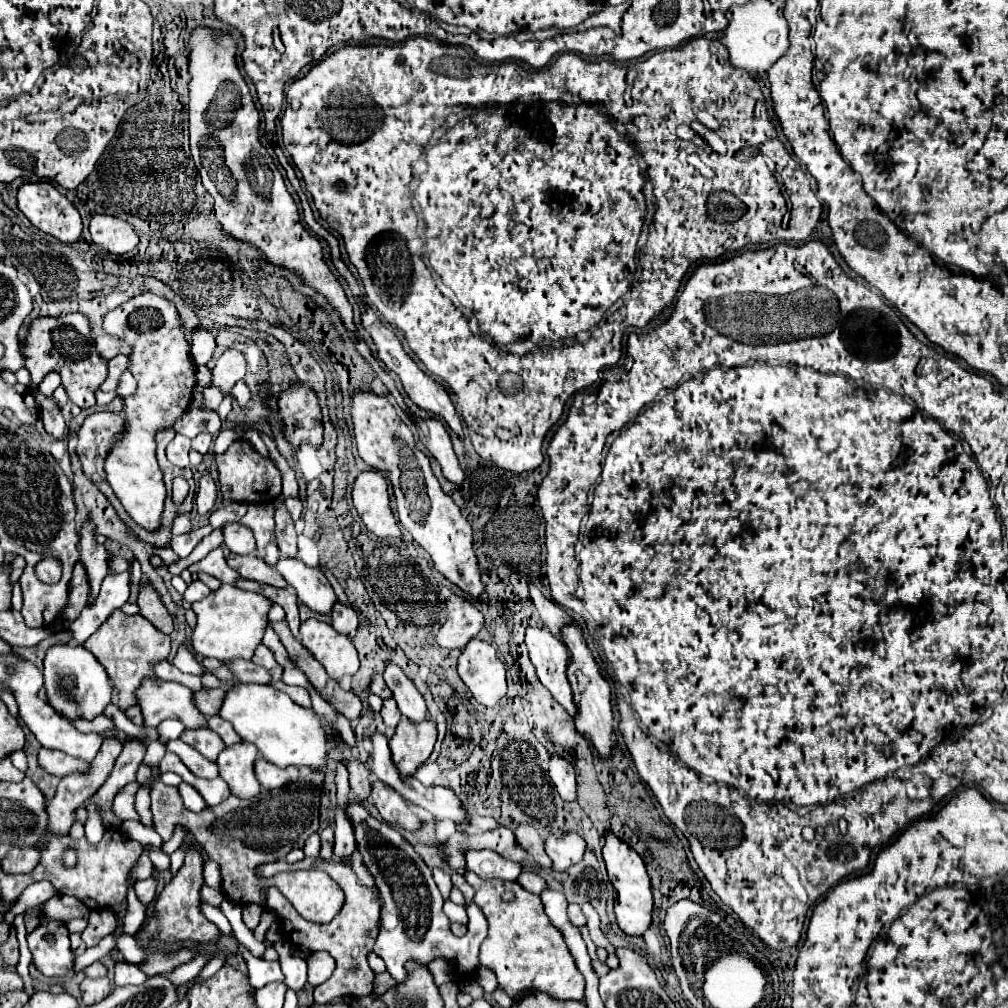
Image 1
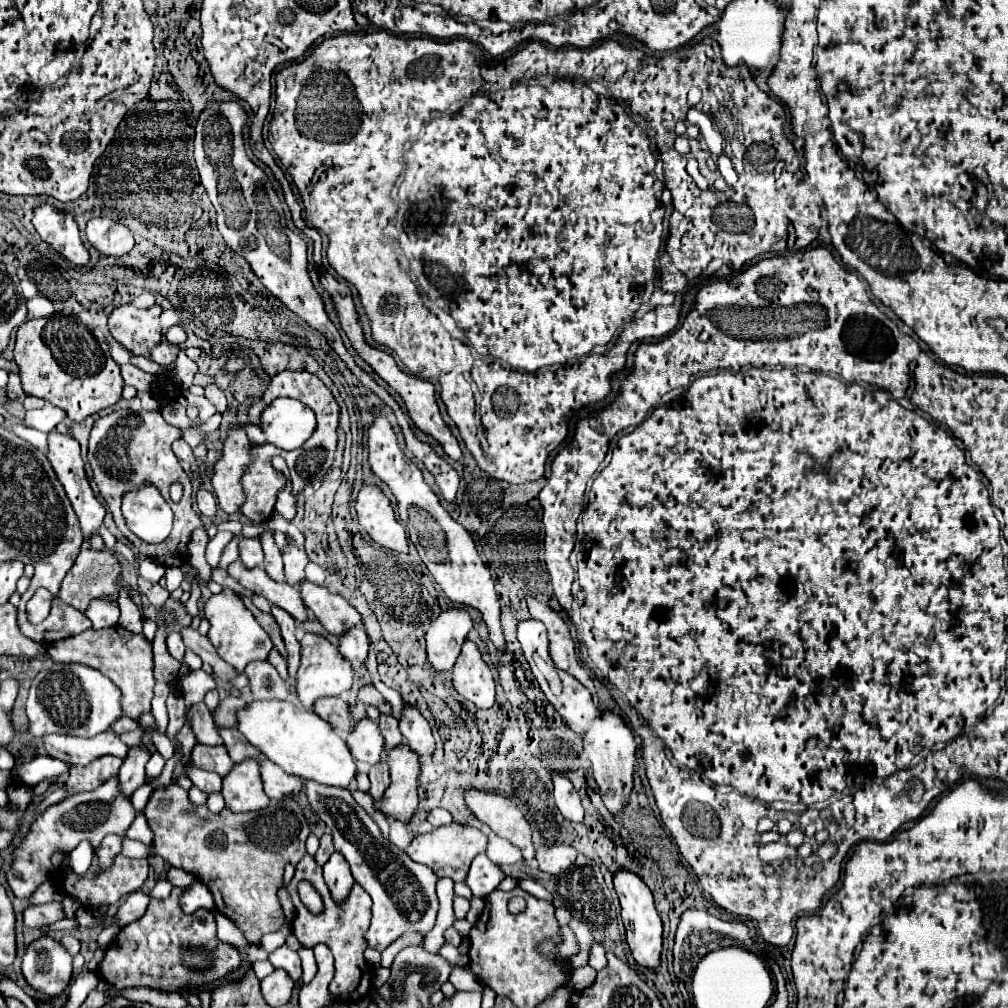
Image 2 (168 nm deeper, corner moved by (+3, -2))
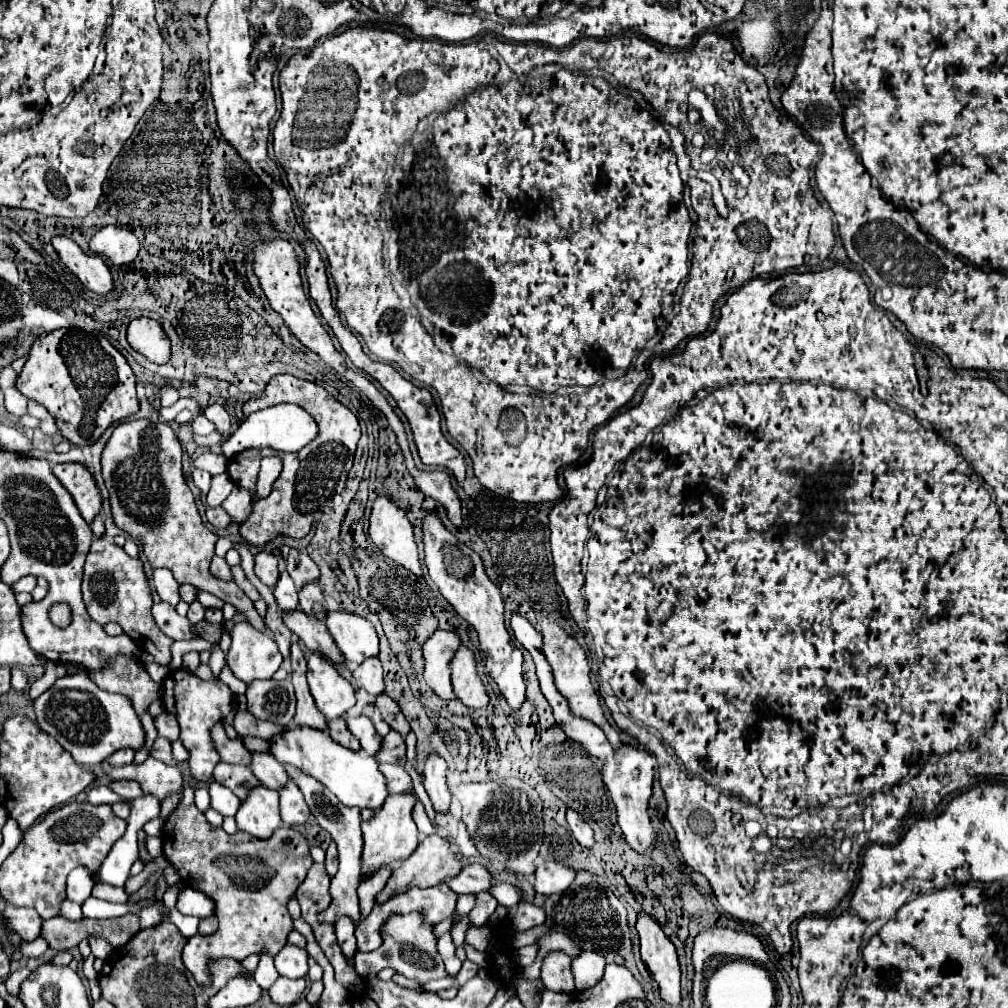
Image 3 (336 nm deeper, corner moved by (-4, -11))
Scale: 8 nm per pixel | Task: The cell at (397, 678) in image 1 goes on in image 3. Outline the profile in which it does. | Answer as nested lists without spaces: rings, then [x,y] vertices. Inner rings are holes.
[[[431,752],[425,758],[423,778],[425,778],[425,790],[433,802],[433,808],[439,812],[445,812],[451,804],[451,794],[447,790],[447,762],[441,758],[441,754]]]

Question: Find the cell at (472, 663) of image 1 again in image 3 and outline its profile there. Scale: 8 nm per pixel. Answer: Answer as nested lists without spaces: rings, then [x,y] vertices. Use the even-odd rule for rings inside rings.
[[[459,646],[453,662],[451,662],[451,678],[455,696],[467,708],[487,708],[489,694],[477,676],[477,660],[475,652],[469,646]]]

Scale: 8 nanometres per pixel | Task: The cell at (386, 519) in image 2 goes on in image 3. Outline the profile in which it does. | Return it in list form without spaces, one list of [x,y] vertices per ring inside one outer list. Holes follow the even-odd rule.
[[[375,498],[369,516],[369,536],[387,558],[411,570],[413,574],[421,574],[419,552],[413,540],[413,526],[409,524],[405,512],[389,498]]]

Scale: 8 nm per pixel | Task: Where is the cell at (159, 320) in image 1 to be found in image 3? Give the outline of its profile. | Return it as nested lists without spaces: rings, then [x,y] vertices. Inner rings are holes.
[[[135,318],[127,328],[127,342],[133,350],[141,352],[155,364],[167,364],[171,360],[171,342],[157,320]]]

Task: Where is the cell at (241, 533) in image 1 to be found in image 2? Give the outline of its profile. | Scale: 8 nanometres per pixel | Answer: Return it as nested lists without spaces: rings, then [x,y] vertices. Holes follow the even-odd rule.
[[[242,539],[240,541],[240,561],[248,569],[262,565],[264,553],[262,553],[262,545],[258,543],[258,539]]]

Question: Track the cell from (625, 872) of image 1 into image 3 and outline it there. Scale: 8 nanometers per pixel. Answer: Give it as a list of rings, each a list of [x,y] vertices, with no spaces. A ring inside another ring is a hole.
[[[647,912],[637,916],[637,932],[641,938],[641,960],[651,972],[653,980],[659,984],[659,994],[667,1004],[679,1004],[679,962],[673,942],[665,936],[659,922]]]

